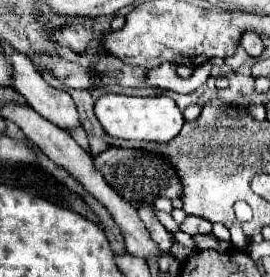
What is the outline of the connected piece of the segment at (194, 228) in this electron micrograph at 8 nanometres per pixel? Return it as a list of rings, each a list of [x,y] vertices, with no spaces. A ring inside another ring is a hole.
[[[188,216],[184,220],[184,224],[180,224],[180,230],[194,236],[194,234],[210,234],[212,232],[212,224],[208,224],[208,220],[196,218],[196,216]]]

